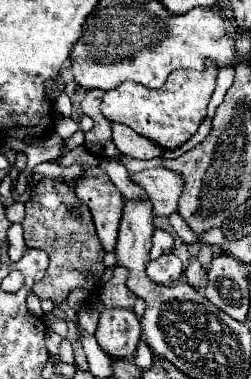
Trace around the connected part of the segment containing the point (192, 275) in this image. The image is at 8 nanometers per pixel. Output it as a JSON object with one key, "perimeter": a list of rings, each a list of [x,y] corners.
{"perimeter":[[[190,257],[189,264],[184,272],[188,284],[194,288],[205,288],[208,282],[207,274],[203,271],[202,266],[197,258]]]}

